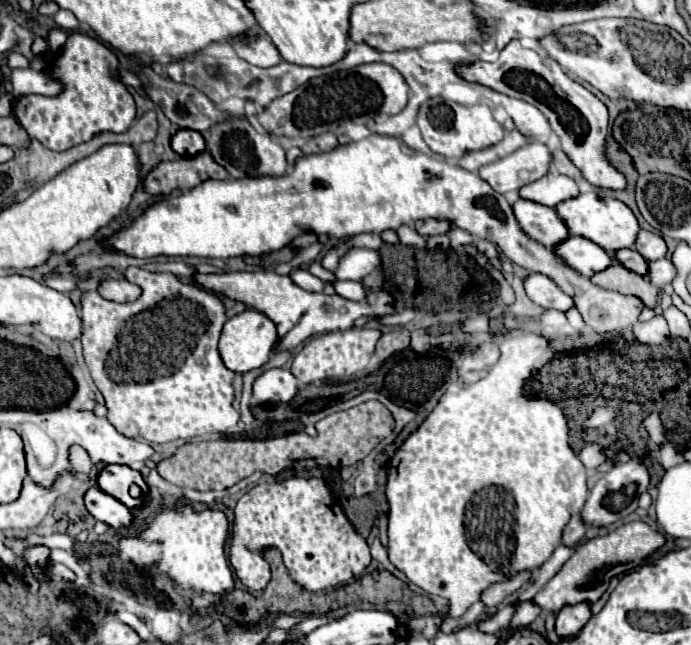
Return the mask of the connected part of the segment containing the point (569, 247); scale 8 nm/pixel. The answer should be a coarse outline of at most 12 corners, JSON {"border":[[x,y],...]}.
{"border":[[569,235],[553,251],[583,277],[603,271],[613,257],[593,241]]}

